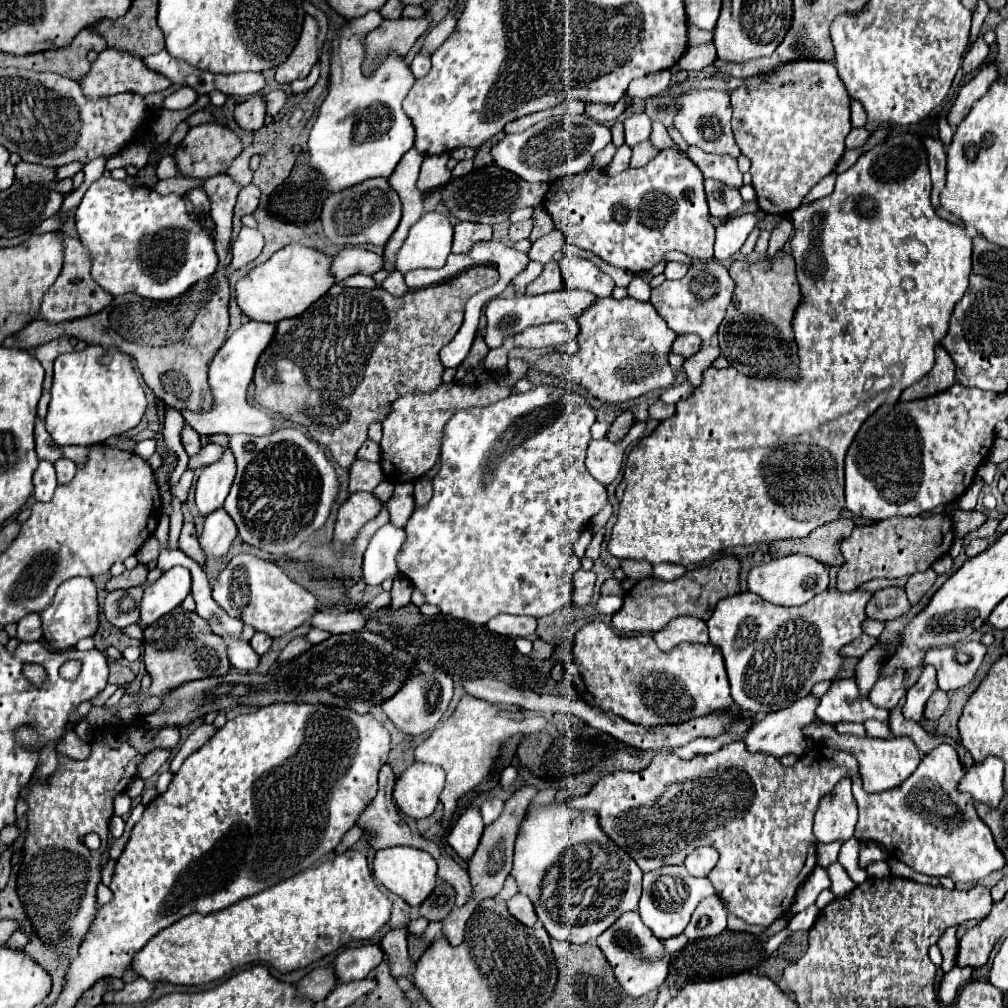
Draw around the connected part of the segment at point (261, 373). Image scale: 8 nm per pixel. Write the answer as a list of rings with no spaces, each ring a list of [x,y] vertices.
[[[473,266],[473,268],[467,268],[463,270],[461,274],[441,282],[441,284],[435,284],[435,286],[427,286],[427,288],[419,288],[419,290],[409,290],[405,292],[403,296],[391,296],[387,290],[383,288],[371,288],[371,290],[365,290],[365,288],[351,288],[351,286],[343,286],[343,284],[335,284],[329,288],[327,294],[323,294],[317,302],[313,302],[303,314],[295,316],[295,318],[289,318],[289,320],[281,320],[277,324],[277,330],[275,330],[275,336],[271,340],[271,344],[265,348],[265,352],[261,354],[257,366],[255,366],[255,402],[261,404],[263,408],[271,410],[271,412],[277,412],[297,424],[303,424],[309,434],[313,436],[313,440],[325,444],[333,458],[349,470],[351,462],[355,460],[357,456],[357,450],[363,446],[363,442],[367,440],[367,428],[371,422],[383,422],[385,416],[389,414],[389,408],[391,408],[391,402],[403,394],[409,394],[409,392],[429,392],[433,388],[437,388],[441,384],[441,374],[443,374],[443,364],[439,362],[439,350],[449,342],[453,340],[453,336],[457,334],[457,330],[461,328],[461,322],[463,322],[463,308],[465,308],[465,302],[479,290],[483,288],[489,288],[497,282],[499,274],[495,268],[491,266]]]

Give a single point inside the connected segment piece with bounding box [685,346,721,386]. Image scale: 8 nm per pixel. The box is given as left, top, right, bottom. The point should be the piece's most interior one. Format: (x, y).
(694, 366)

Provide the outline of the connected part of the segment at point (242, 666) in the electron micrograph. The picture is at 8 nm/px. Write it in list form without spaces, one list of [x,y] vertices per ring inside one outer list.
[[[231,642],[231,644],[229,644],[229,662],[231,662],[231,666],[237,668],[237,670],[251,672],[251,670],[255,670],[255,666],[259,664],[259,654],[253,652],[249,644]]]

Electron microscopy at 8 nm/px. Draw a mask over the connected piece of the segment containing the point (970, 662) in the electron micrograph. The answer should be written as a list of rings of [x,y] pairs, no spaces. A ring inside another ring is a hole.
[[[957,642],[953,646],[947,646],[943,650],[929,650],[925,654],[923,666],[908,670],[904,676],[904,684],[909,689],[918,680],[922,669],[927,664],[933,664],[937,668],[937,680],[939,688],[943,692],[963,688],[971,682],[977,668],[983,662],[985,646],[981,642]]]

